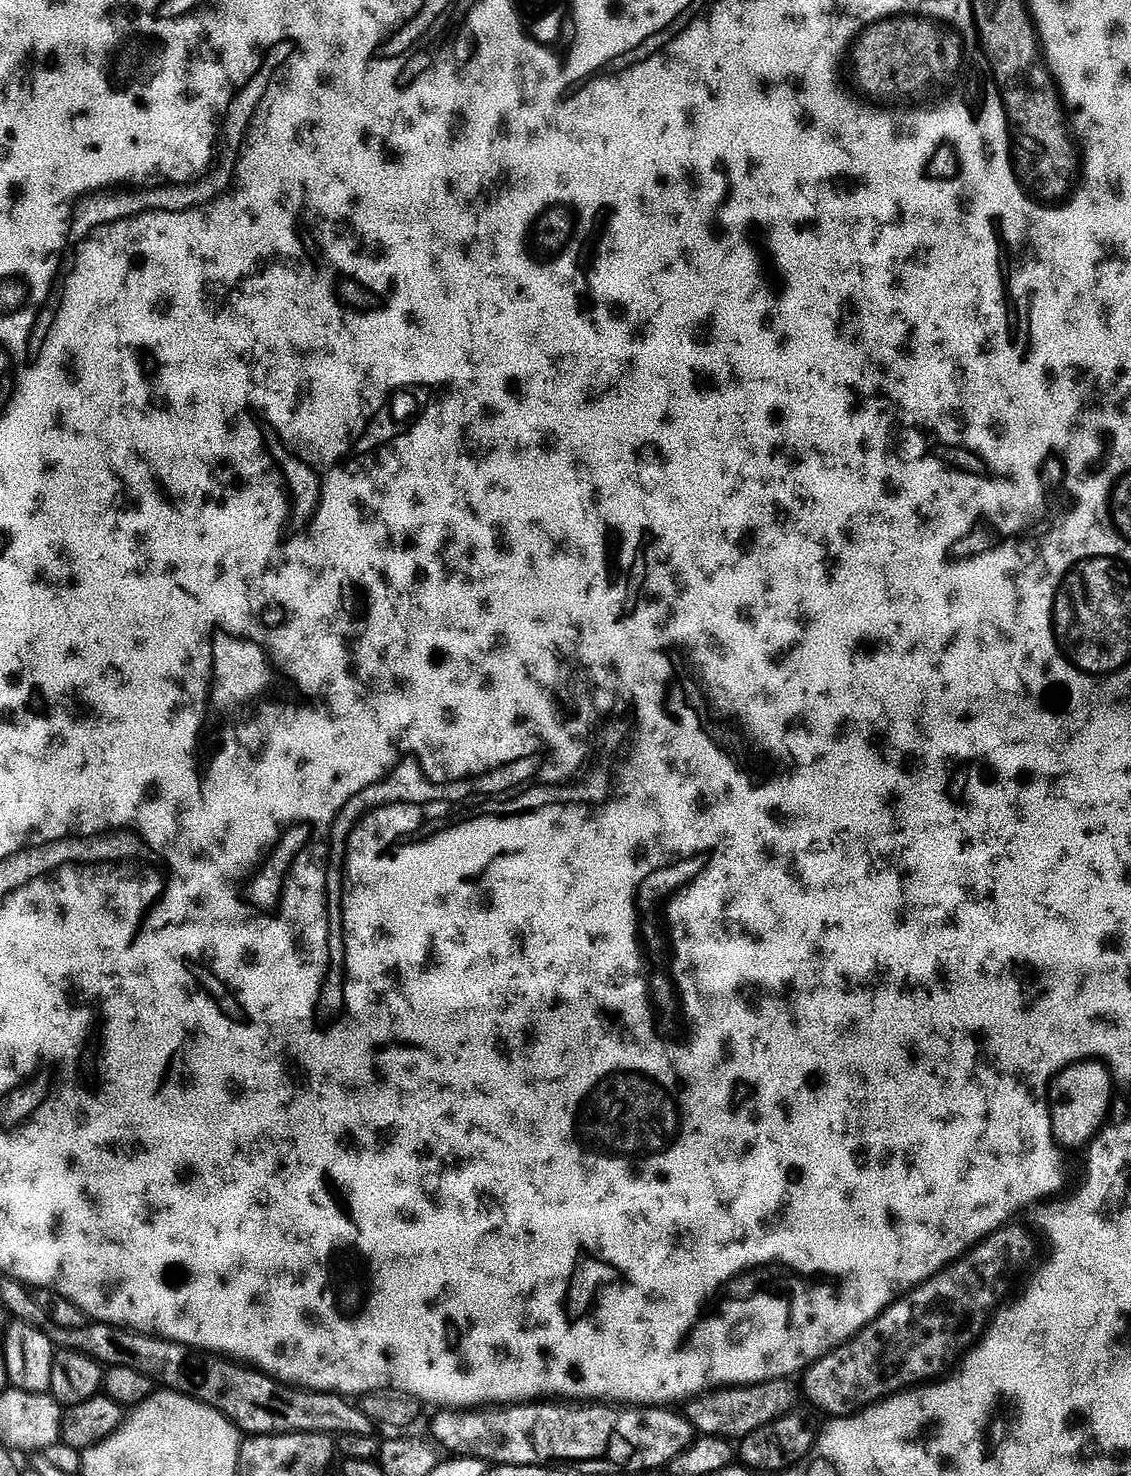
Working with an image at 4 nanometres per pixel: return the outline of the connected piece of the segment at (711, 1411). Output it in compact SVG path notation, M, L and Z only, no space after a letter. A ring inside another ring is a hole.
M773 1378L768 1384L749 1384L747 1388L729 1387L727 1390L714 1390L699 1395L687 1405L686 1415L689 1422L705 1436L722 1436L732 1442L739 1442L745 1436L754 1434L775 1420L793 1415L796 1392L792 1389L791 1379Z

